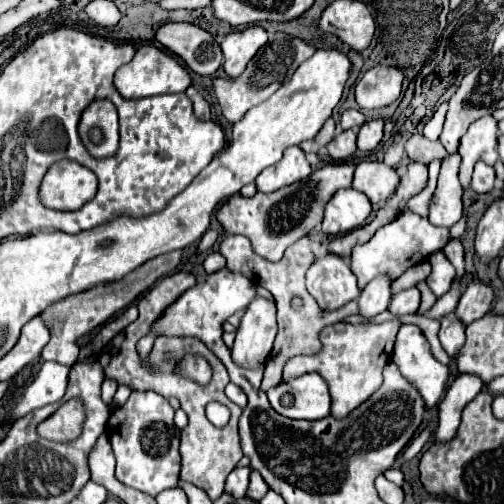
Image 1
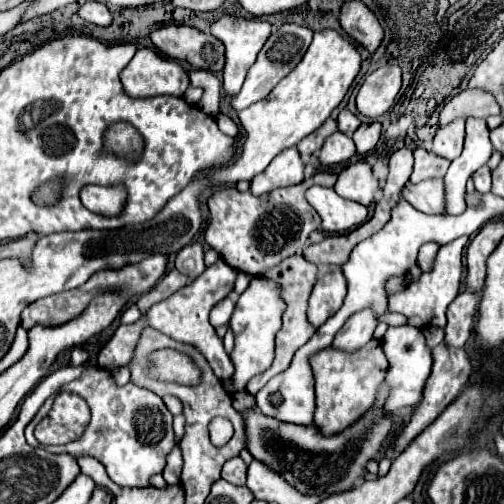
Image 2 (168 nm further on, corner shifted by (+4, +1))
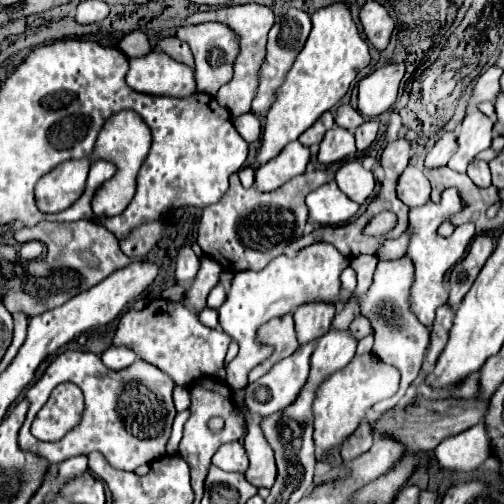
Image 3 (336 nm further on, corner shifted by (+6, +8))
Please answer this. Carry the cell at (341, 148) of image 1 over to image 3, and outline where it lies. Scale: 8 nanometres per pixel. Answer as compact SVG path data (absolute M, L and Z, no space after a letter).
M334 126L324 134L324 140L320 142L318 160L322 164L332 164L332 162L340 162L342 158L348 158L354 154L356 154L354 134L350 134L348 130L340 126Z

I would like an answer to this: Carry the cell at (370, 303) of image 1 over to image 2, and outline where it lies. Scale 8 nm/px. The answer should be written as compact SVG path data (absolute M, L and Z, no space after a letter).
M366 307L358 313L354 313L342 327L342 331L338 331L338 335L334 337L334 347L340 347L344 351L354 351L362 345L366 345L372 335L374 335L374 329L378 325L378 315Z

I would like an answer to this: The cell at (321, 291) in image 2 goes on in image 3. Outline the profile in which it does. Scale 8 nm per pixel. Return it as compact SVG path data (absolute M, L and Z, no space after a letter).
M304 304L294 312L294 326L298 344L308 344L318 340L330 330L336 310L330 304Z

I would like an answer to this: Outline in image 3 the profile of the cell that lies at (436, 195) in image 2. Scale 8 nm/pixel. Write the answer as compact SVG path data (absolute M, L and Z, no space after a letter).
M408 166L402 172L402 176L398 178L396 192L398 192L398 198L408 208L422 206L422 204L426 204L430 200L430 182L428 182L428 178L424 176L422 170L418 170L414 166Z

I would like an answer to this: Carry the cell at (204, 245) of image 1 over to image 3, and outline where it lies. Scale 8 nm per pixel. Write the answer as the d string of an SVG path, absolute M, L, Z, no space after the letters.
M190 246L180 248L178 258L176 258L176 282L178 282L178 284L188 284L188 282L192 282L192 280L196 278L198 266L200 266L200 260L198 260L198 256L192 252L192 248L190 248Z

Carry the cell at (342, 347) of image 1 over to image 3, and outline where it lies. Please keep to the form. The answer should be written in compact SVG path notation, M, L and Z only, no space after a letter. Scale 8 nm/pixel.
M372 354L354 356L346 368L332 374L320 386L320 392L314 400L314 428L316 428L314 442L316 446L322 448L324 452L330 452L332 448L340 446L358 428L362 418L366 418L366 410L372 404L394 396L398 392L398 386L400 386L400 372L396 368L384 364L376 356L372 358Z

